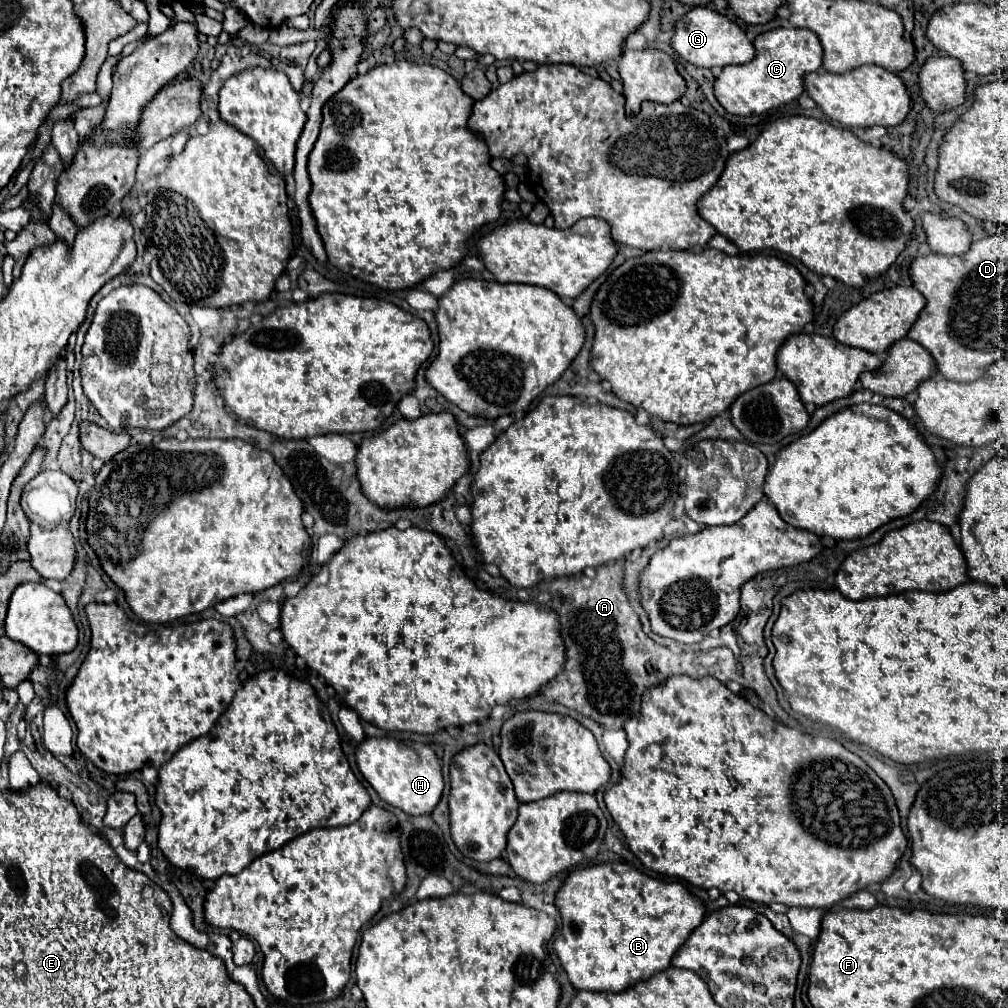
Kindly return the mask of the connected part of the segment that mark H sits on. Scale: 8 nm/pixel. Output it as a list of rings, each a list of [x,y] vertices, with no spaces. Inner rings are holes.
[[[391,737],[365,739],[357,749],[357,767],[377,795],[405,811],[407,815],[429,815],[443,795],[443,773],[435,751],[417,741],[399,741]]]

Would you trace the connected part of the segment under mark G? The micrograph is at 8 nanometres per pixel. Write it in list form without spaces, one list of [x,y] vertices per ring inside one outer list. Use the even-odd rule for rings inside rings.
[[[693,7],[687,15],[683,15],[675,25],[675,35],[671,39],[671,47],[689,63],[697,67],[727,67],[727,65],[743,65],[755,59],[755,45],[747,37],[745,29],[741,29],[731,17],[717,13],[709,7]]]

